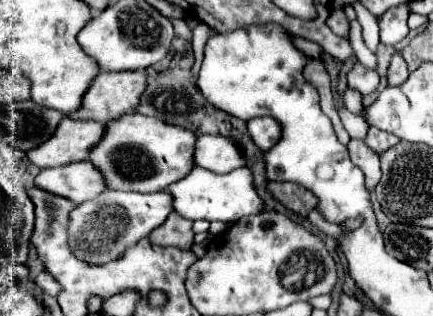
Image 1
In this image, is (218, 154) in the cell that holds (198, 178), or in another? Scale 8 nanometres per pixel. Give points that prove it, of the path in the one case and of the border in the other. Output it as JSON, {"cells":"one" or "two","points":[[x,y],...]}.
{"cells":"two","points":[[194,166],[202,167],[203,169],[206,169],[207,171],[212,171],[216,174],[230,173],[231,171],[238,169],[239,167],[245,166]]}

